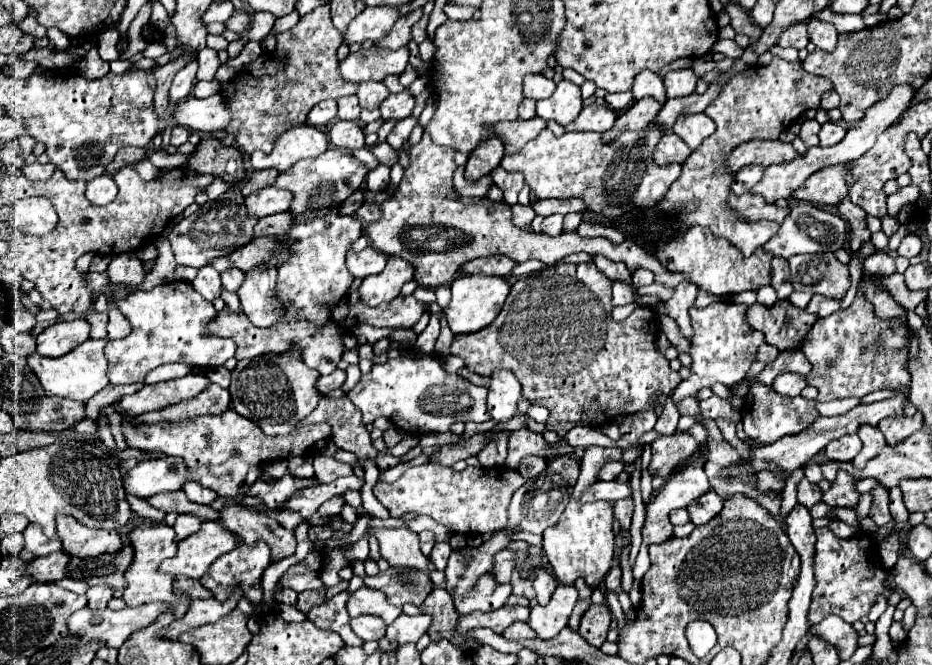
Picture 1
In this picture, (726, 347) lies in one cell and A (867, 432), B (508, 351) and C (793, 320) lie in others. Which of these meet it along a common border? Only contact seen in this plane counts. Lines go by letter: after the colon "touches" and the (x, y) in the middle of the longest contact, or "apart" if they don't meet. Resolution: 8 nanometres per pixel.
A: apart
B: touches (676, 386)
C: touches (752, 327)

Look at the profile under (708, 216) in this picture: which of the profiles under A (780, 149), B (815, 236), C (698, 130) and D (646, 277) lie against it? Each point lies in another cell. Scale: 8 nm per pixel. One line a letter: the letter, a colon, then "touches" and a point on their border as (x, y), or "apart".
A: touches (738, 145)
B: touches (773, 236)
C: touches (711, 134)
D: apart

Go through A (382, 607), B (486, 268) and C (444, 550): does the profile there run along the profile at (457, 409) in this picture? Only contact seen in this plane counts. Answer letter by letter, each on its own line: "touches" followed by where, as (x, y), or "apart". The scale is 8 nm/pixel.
A: apart
B: apart
C: apart

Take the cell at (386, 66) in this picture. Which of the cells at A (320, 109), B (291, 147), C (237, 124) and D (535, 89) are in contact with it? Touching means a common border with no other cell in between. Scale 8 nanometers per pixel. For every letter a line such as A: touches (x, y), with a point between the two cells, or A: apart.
A: apart
B: apart
C: touches (342, 76)
D: apart

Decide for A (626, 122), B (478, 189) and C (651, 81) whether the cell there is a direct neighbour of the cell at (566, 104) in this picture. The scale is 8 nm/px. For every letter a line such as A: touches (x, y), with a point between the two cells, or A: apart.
A: apart
B: apart
C: apart

